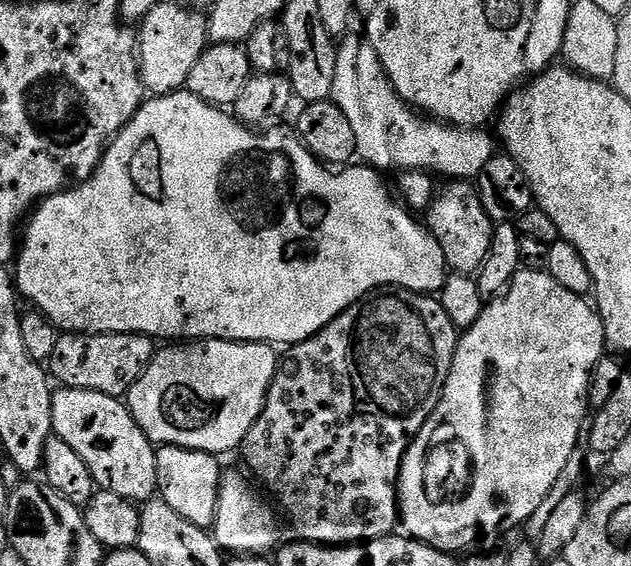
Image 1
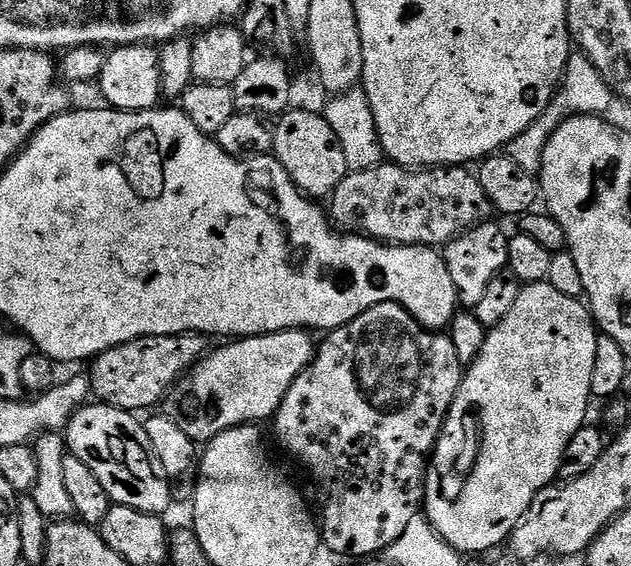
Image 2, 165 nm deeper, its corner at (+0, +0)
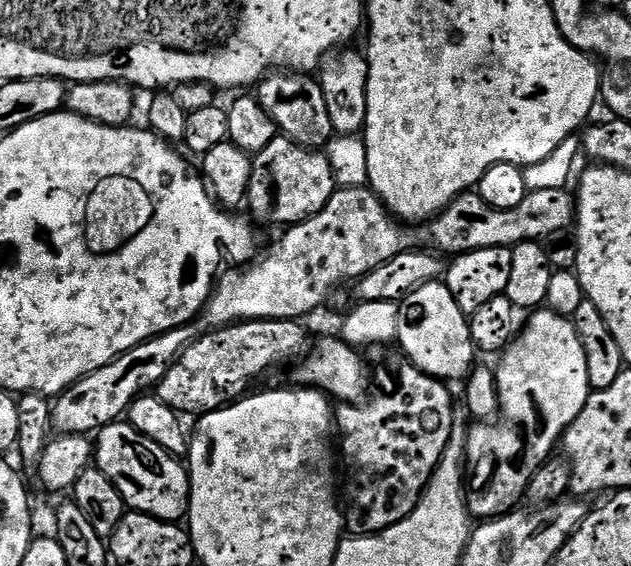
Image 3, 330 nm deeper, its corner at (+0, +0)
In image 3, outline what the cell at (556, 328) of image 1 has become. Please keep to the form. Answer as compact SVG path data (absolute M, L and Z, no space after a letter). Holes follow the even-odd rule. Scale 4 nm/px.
M536 310L527 317L524 329L520 331L519 336L504 349L499 357L500 364L495 365L496 384L500 388L500 411L498 419L495 422L476 422L469 427L466 432L466 443L464 445L464 454L466 457L466 499L468 501L468 511L473 517L481 516L481 521L487 522L493 518L499 518L515 509L519 500L525 499L528 491L528 483L530 478L534 478L537 470L545 464L553 455L552 447L561 443L565 430L570 426L570 422L574 422L574 418L578 418L578 414L582 414L582 406L586 406L590 395L590 374L586 364L586 350L582 344L580 332L576 329L575 323L567 316L561 316L559 312L553 310Z

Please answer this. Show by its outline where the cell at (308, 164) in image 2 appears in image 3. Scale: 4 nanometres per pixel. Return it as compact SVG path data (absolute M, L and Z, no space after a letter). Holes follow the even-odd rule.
M278 134L270 146L255 153L246 204L272 224L291 226L322 211L337 187L334 170L323 151L305 148L289 136Z

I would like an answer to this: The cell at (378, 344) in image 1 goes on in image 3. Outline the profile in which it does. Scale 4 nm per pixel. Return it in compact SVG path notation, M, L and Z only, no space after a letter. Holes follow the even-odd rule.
M401 360L397 368L384 368L377 376L375 373L375 383L377 380L384 391L381 396L373 395L367 402L341 403L334 412L338 444L344 447L344 464L348 467L348 500L356 507L347 509L346 528L358 536L386 530L416 509L452 437L452 392L448 389L451 387L437 376L416 368L411 360Z

